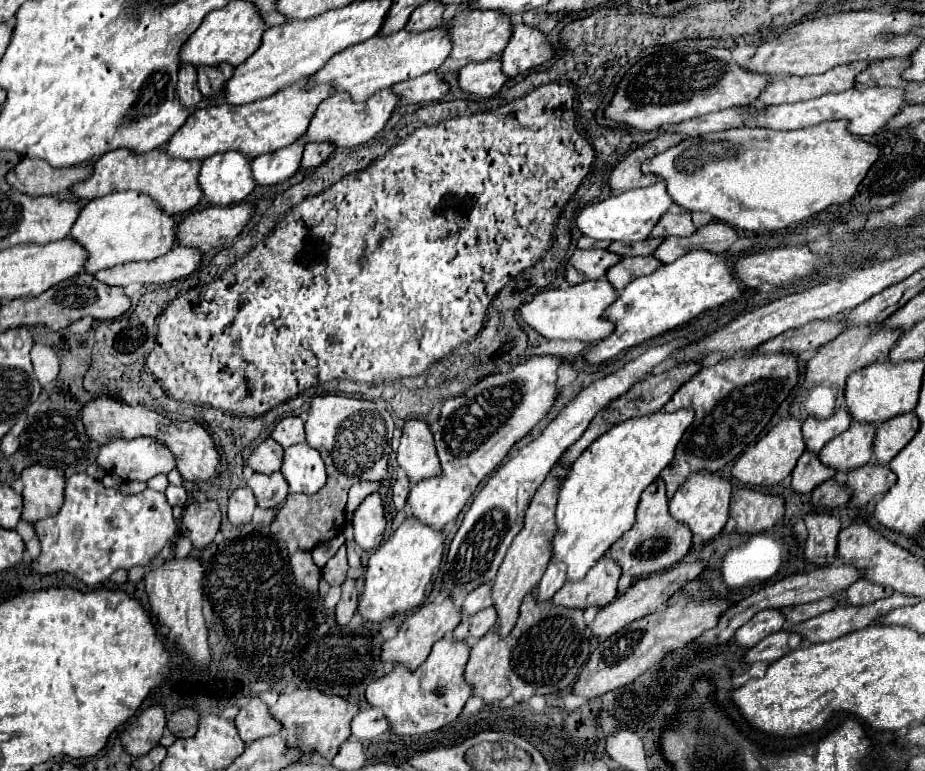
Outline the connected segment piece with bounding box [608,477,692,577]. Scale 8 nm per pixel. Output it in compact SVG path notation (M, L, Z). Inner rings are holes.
M658 477L650 487L642 493L640 505L638 505L638 519L632 525L630 531L626 531L616 543L610 547L608 557L618 561L624 569L624 573L632 577L646 577L656 571L664 571L672 565L676 565L690 549L692 545L692 531L684 527L678 519L672 519L668 509L668 497L664 481Z

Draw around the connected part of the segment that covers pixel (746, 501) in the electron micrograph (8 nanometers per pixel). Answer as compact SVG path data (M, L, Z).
M742 487L732 495L730 517L736 519L736 531L770 531L784 513L784 497L770 495L752 487Z

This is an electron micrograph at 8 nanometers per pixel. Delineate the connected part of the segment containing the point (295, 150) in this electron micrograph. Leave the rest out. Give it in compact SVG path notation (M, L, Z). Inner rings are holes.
M294 141L292 145L282 147L280 151L272 151L268 155L256 157L252 163L252 175L256 179L256 185L284 183L300 169L302 151L304 151L304 145Z

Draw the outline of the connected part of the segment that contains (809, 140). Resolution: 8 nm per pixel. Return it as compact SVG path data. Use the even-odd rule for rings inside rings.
M842 119L796 131L740 127L712 133L702 139L690 137L670 147L668 151L648 159L642 165L642 173L650 171L652 175L658 175L666 183L668 195L674 199L674 203L690 213L704 211L736 229L770 233L784 229L792 223L800 223L830 205L842 205L850 201L876 157L878 149L862 139L854 139L848 133L848 121Z

